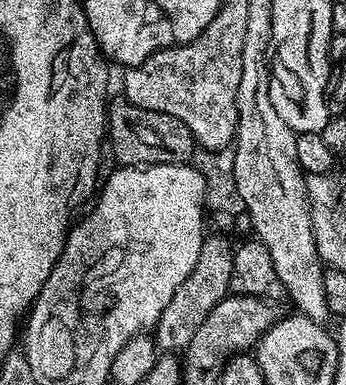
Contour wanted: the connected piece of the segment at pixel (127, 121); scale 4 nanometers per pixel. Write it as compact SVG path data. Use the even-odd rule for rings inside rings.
M118 98L107 108L107 148L113 151L116 163L121 166L188 164L194 159L195 141L191 130L187 130L179 118L140 108L124 98Z

